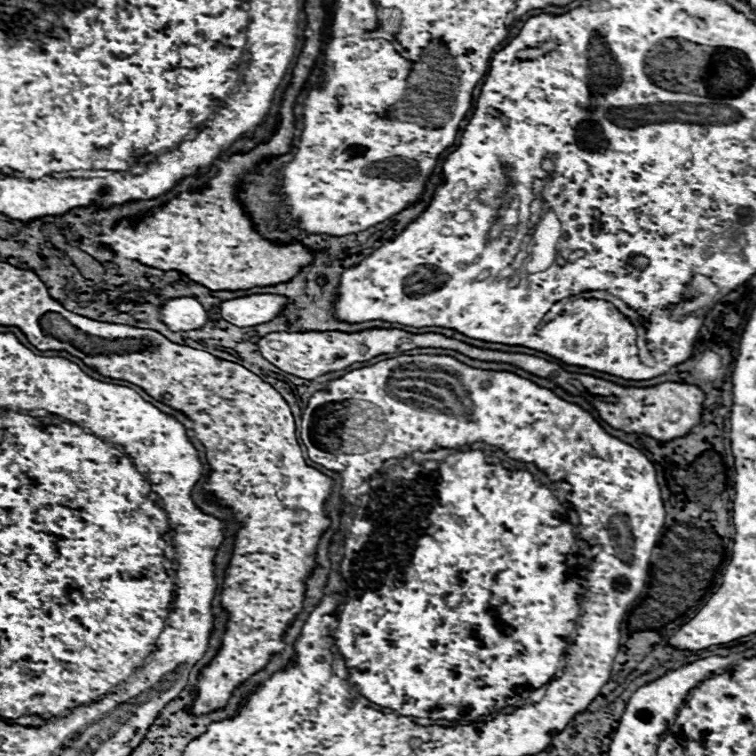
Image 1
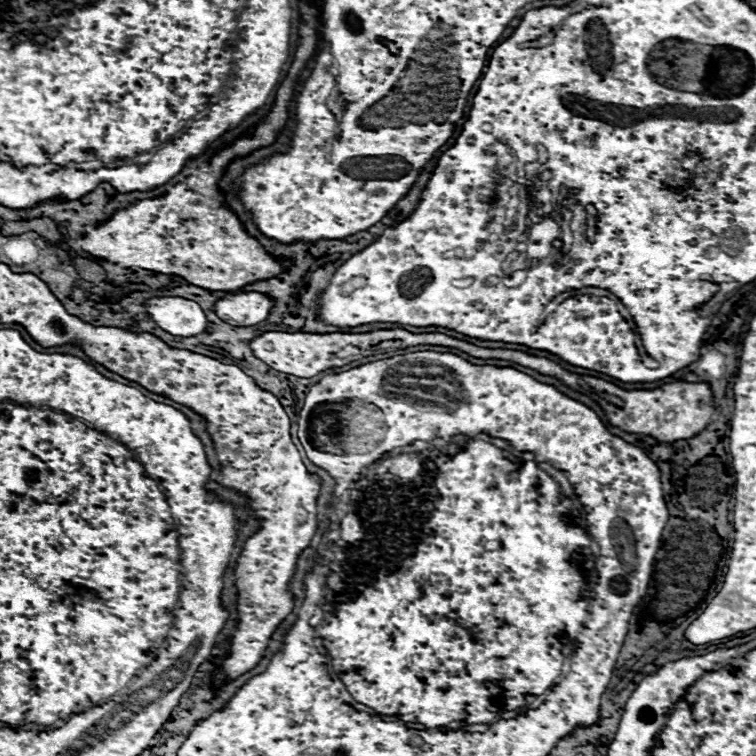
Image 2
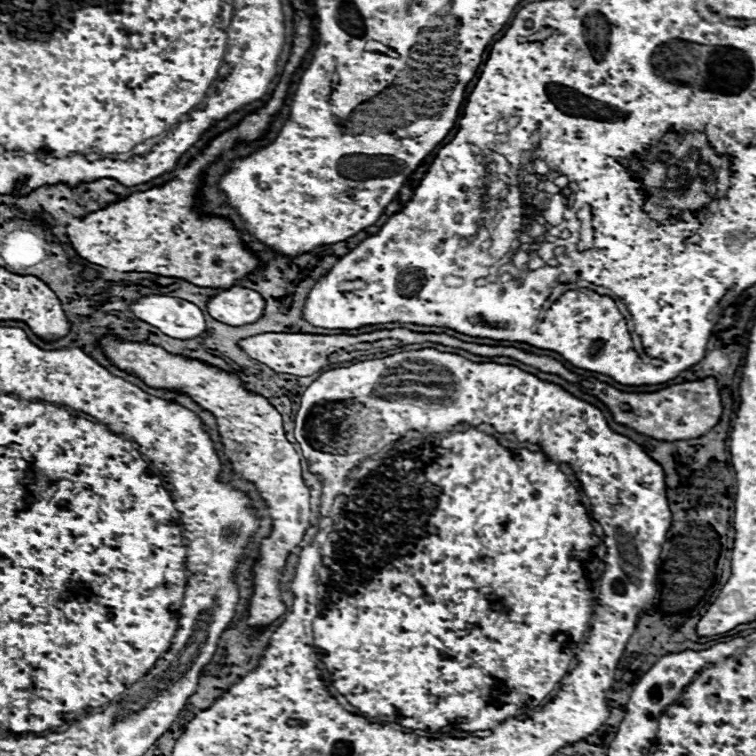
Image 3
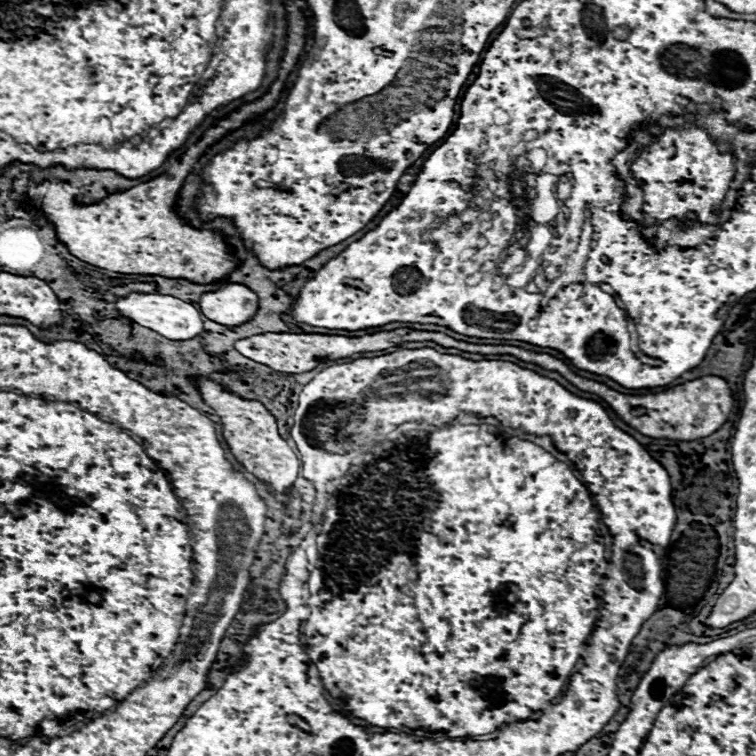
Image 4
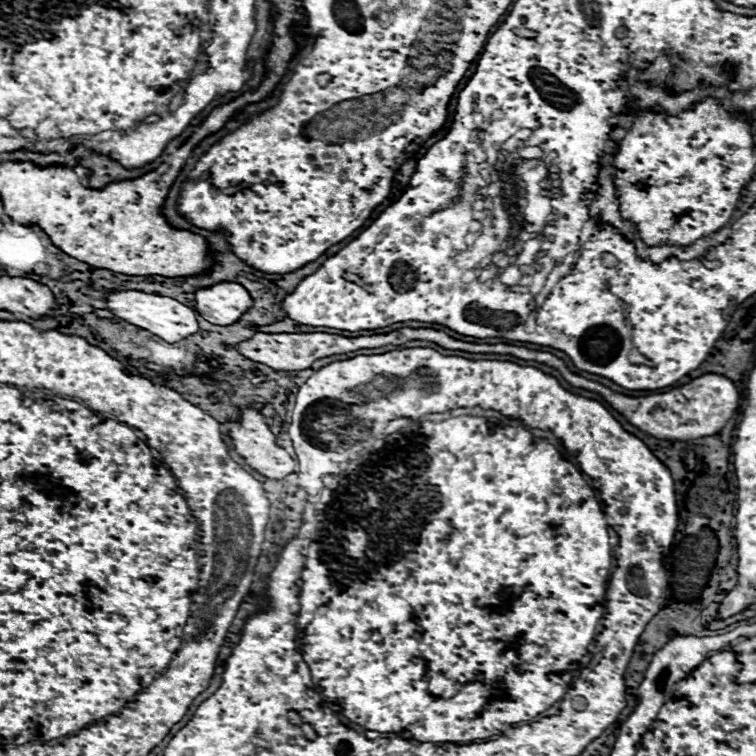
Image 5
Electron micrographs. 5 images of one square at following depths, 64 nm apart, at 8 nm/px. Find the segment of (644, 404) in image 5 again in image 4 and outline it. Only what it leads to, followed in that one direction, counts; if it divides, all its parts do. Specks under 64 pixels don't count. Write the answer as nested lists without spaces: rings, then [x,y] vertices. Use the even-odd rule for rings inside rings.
[[[704,376],[698,380],[690,380],[686,384],[678,384],[670,390],[660,394],[646,394],[646,396],[632,396],[620,394],[606,384],[594,382],[594,386],[576,386],[584,392],[598,394],[608,406],[616,412],[620,420],[642,432],[650,438],[668,438],[668,440],[698,440],[714,430],[718,430],[732,410],[732,394],[728,384],[718,376]]]

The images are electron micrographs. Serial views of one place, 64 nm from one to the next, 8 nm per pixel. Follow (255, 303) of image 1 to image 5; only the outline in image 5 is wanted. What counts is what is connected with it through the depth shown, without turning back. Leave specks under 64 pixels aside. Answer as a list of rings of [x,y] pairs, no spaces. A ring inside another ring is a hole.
[[[222,282],[210,288],[196,290],[196,312],[218,326],[238,322],[246,310],[252,308],[252,296],[242,284]]]

